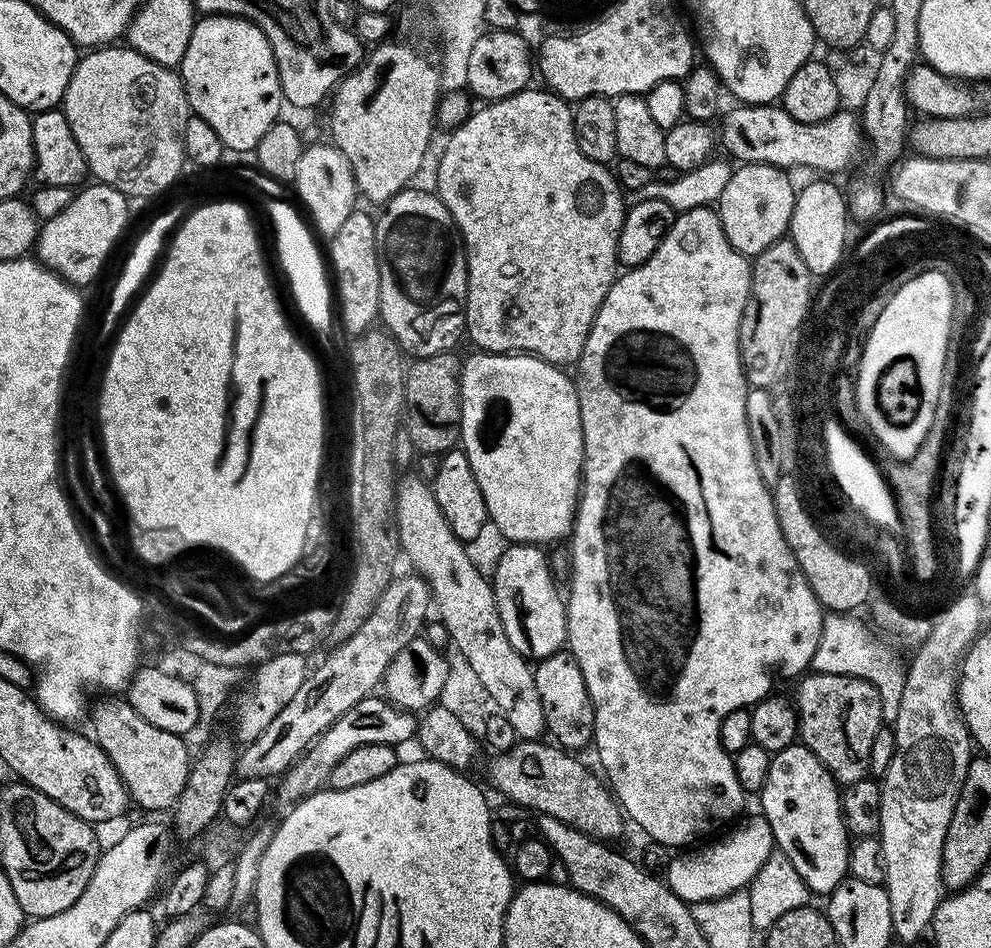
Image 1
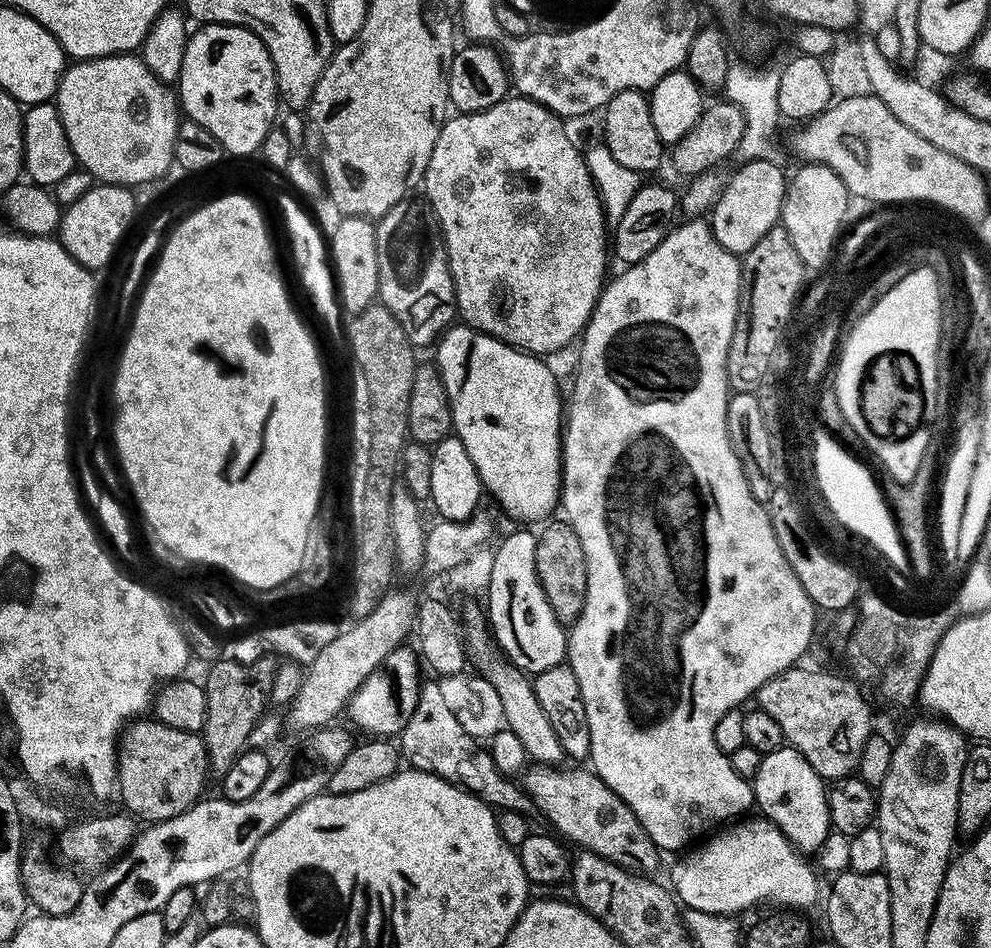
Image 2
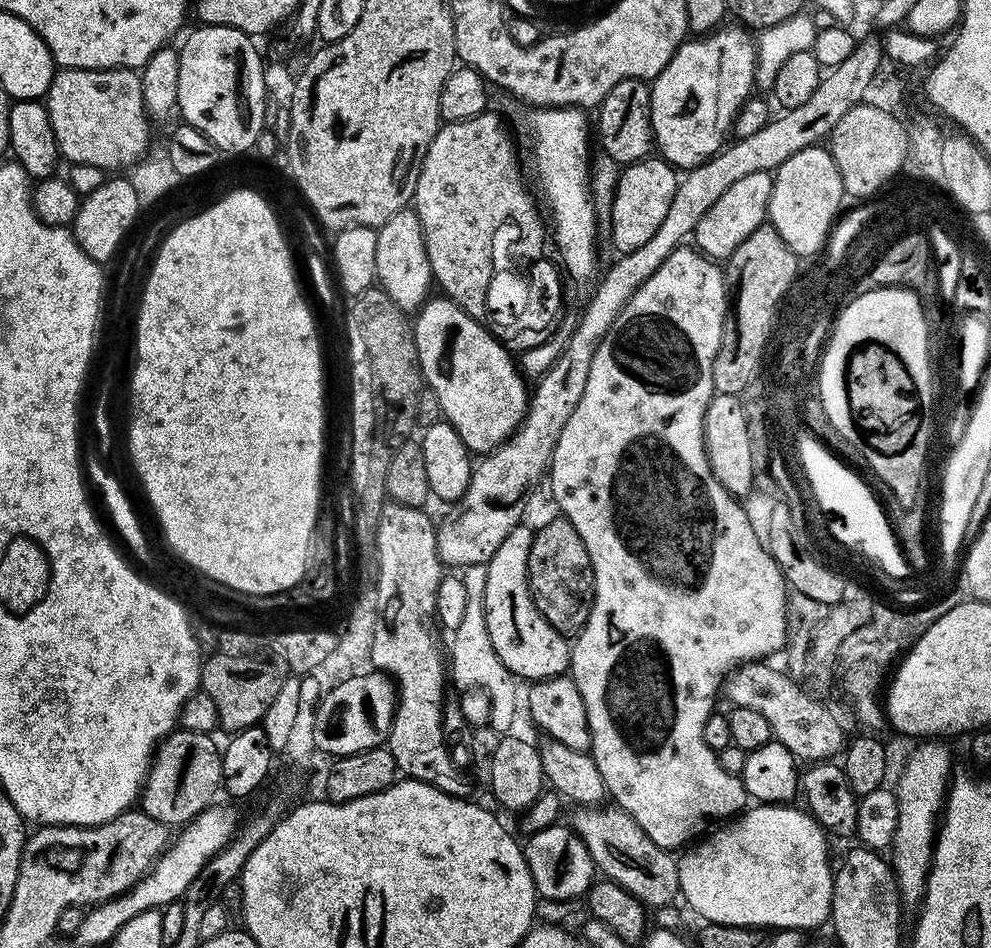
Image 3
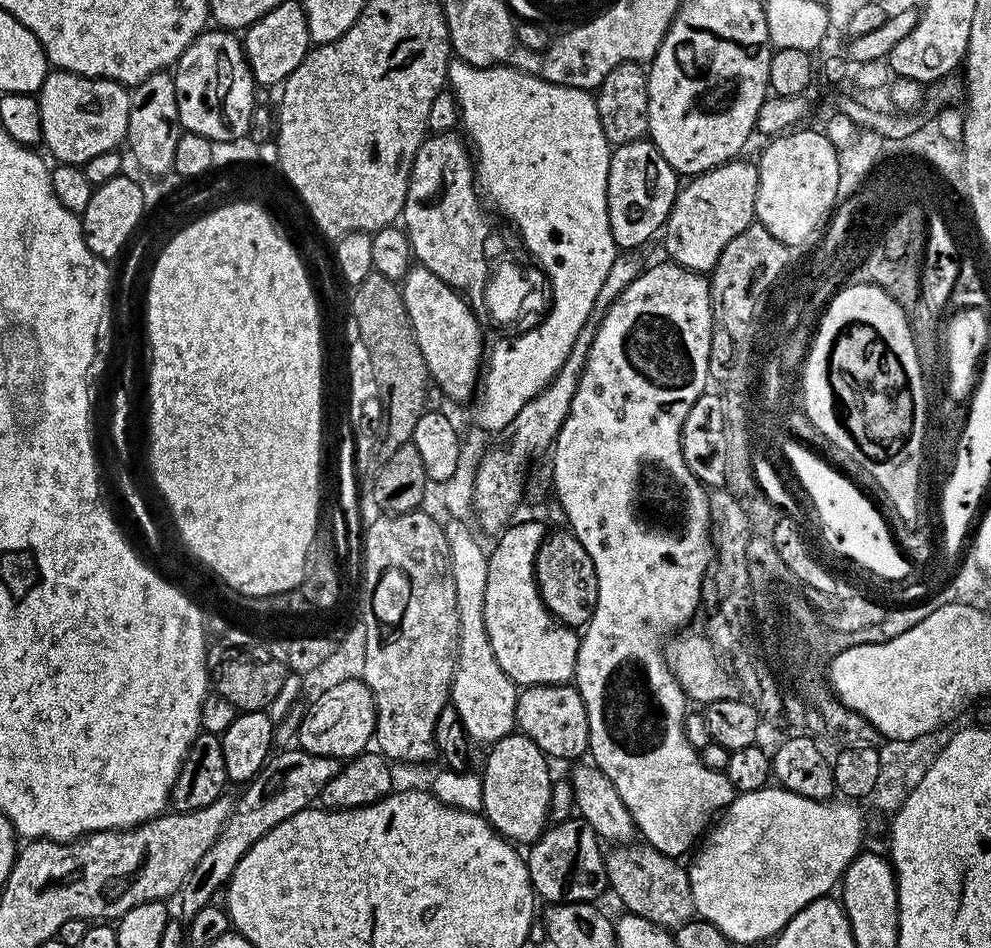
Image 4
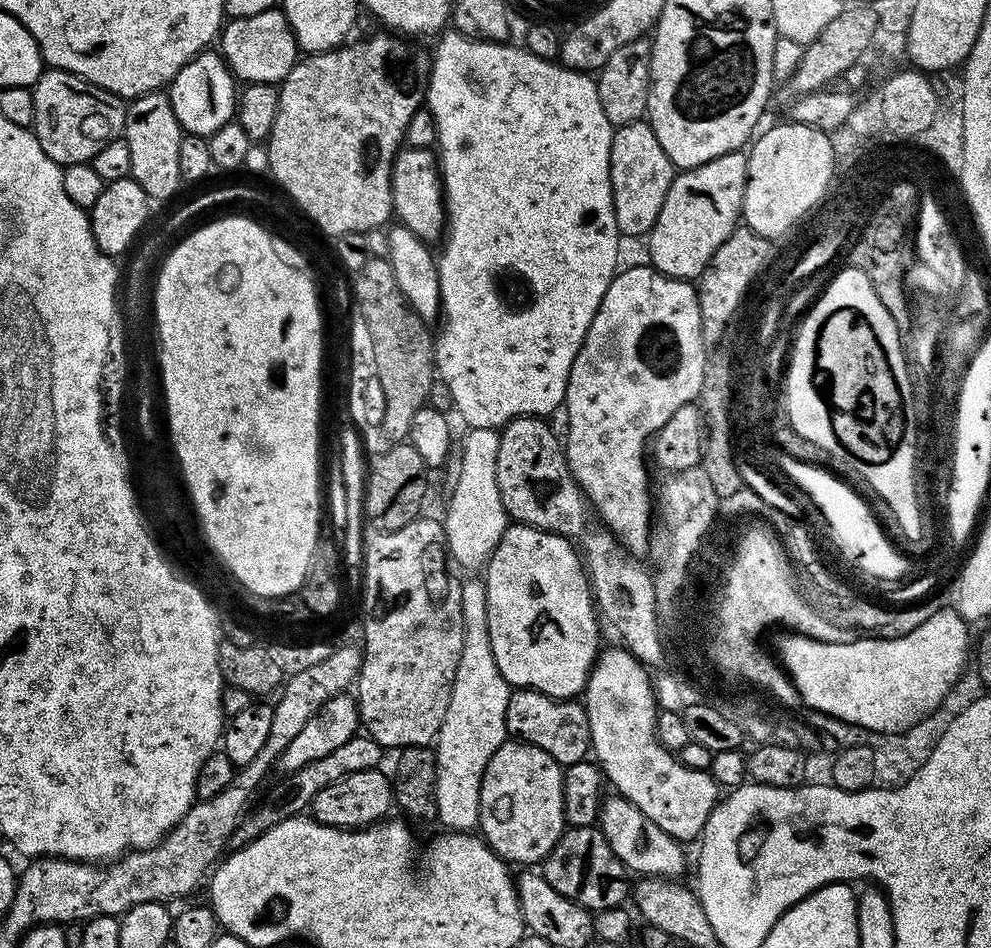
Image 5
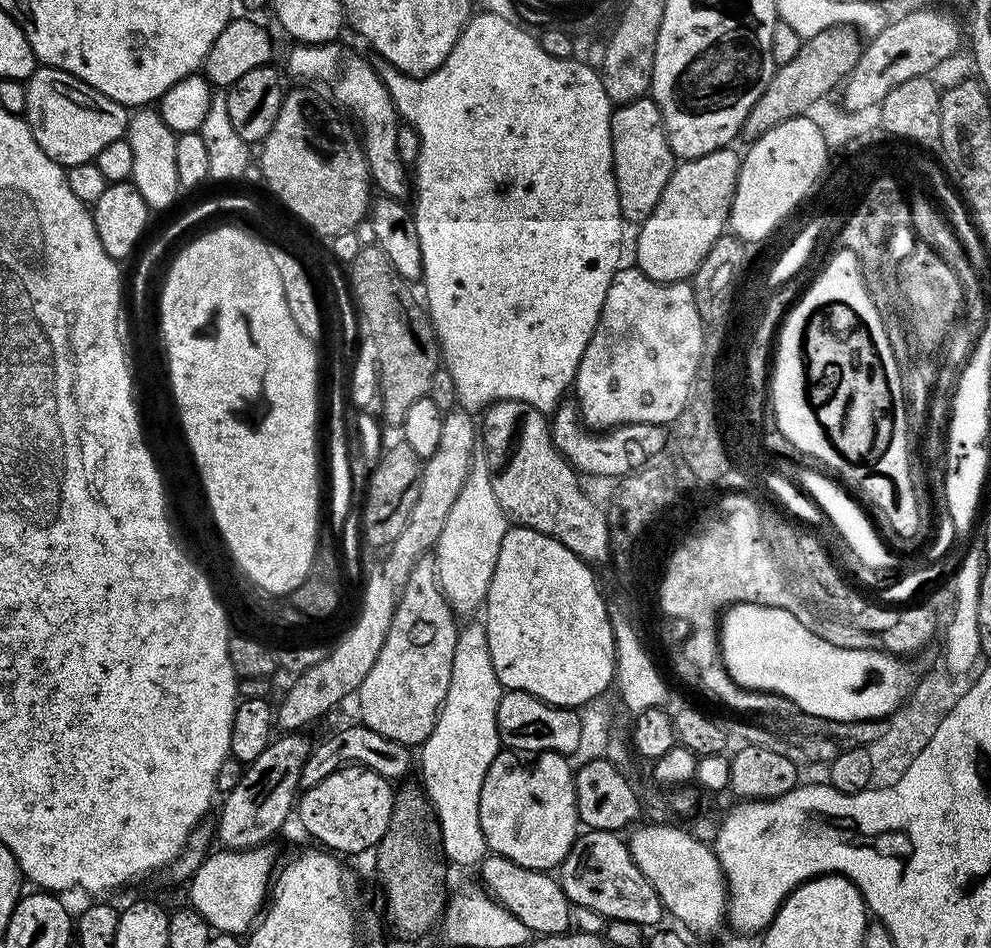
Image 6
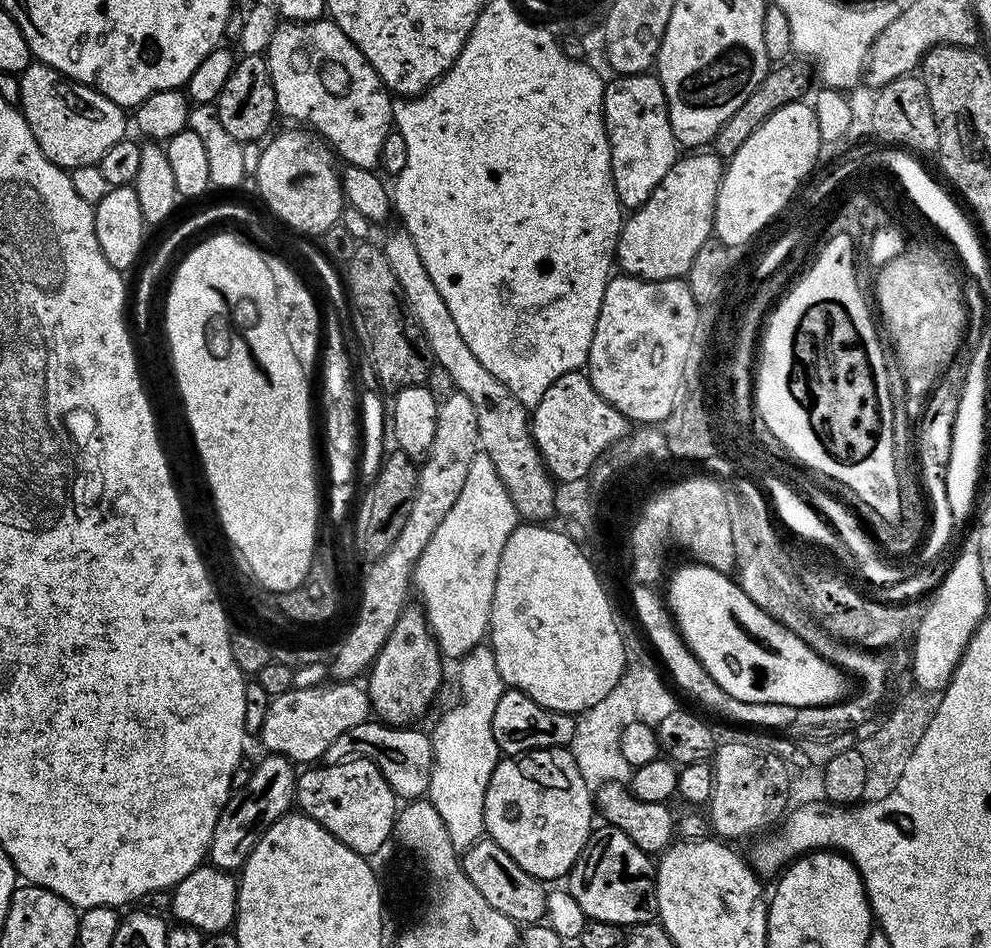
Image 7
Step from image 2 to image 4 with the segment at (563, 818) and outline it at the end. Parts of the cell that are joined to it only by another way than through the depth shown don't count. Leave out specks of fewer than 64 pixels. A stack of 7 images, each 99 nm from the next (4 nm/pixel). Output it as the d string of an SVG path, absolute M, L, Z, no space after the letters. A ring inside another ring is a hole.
M629 842L616 846L607 853L608 883L611 891L625 904L633 916L641 916L658 926L671 929L693 919L693 891L690 890L689 874L685 865L675 857L662 854L647 843Z

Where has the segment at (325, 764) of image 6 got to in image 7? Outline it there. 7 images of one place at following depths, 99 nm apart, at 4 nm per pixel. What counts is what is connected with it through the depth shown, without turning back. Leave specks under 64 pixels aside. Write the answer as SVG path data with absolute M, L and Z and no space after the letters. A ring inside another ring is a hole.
M383 722L359 724L346 730L326 750L322 758L325 764L337 764L340 760L369 760L378 766L382 778L396 792L401 801L421 799L430 786L432 773L432 737L427 731L419 732L416 726L393 726Z

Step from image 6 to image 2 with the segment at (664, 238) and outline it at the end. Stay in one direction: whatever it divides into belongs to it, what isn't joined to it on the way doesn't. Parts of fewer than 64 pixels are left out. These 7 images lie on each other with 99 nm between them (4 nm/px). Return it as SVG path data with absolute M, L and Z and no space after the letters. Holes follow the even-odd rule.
M748 160L733 176L727 177L722 194L718 202L712 207L710 223L714 238L718 238L720 245L730 250L738 257L743 257L750 246L756 245L766 234L766 230L777 227L781 223L780 215L784 209L784 189L786 187L786 172L779 168L772 160Z

